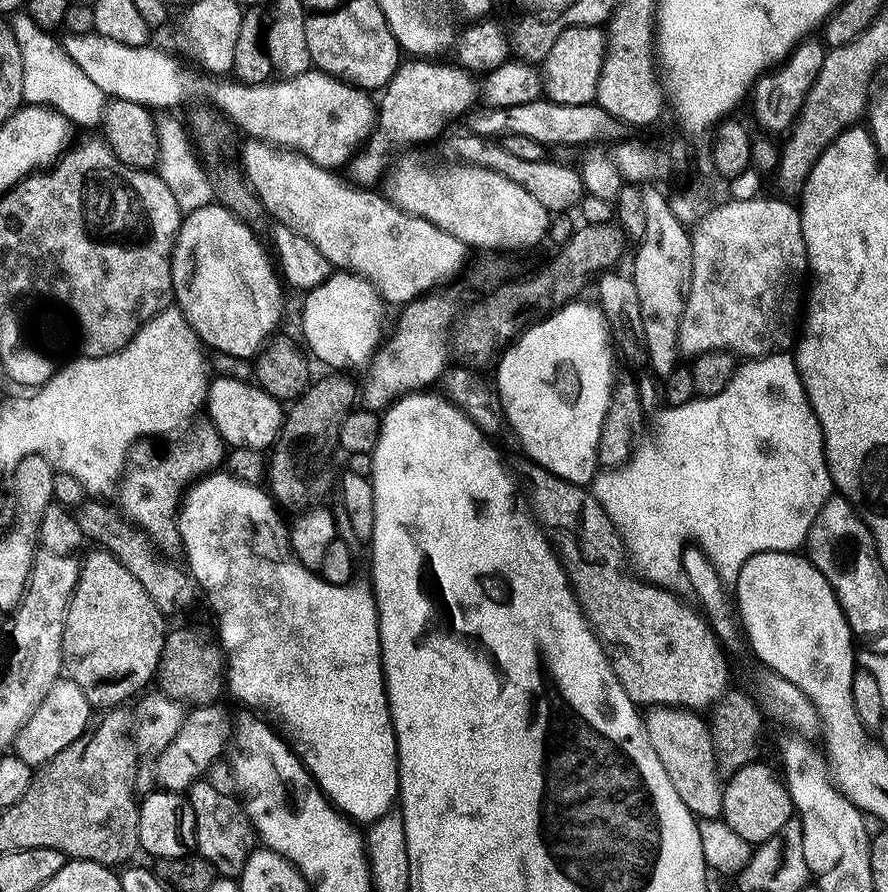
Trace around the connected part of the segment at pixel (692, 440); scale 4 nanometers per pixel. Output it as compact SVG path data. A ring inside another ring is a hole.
M775 352L769 356L745 359L737 367L734 378L730 378L730 386L726 386L722 394L691 399L685 404L676 404L673 408L662 409L661 407L655 413L657 414L656 433L652 437L649 435L632 453L634 458L650 458L650 518L662 518L662 534L636 534L634 571L640 579L648 581L649 584L657 584L659 588L669 590L679 589L680 582L682 584L685 579L683 558L689 542L695 542L704 549L704 553L708 555L710 562L725 582L735 582L740 567L748 558L756 554L761 554L763 551L782 551L785 554L791 554L795 548L803 549L808 543L810 526L814 526L814 518L818 518L818 510L822 510L822 506L826 506L828 499L834 495L834 485L824 453L824 435L818 418L810 406L806 390L802 386L802 378L796 369L795 359L788 352Z

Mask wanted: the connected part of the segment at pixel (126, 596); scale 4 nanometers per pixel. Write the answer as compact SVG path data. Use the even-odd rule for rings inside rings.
M107 550L92 551L96 552L83 557L80 577L66 610L66 626L62 634L62 668L67 679L82 690L93 709L107 710L127 705L144 690L142 688L153 683L166 635L166 616L158 610L158 606L154 606L150 594L146 594L146 586L142 586L142 582L138 582L138 578L134 578L126 566L122 566L117 556Z

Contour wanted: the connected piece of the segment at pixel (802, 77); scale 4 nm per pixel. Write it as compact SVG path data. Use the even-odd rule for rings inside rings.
M805 38L792 49L787 60L779 66L767 71L756 81L751 93L752 110L756 114L756 120L765 128L768 134L774 132L787 133L796 116L800 113L800 107L804 104L806 94L810 86L814 86L814 78L818 78L818 70L822 70L822 62L826 55L826 48L819 39ZM824 47L824 48L823 48Z

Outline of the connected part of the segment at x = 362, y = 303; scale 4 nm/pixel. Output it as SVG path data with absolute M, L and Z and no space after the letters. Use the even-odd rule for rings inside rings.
M336 270L326 282L303 297L304 313L300 316L300 324L304 327L303 343L313 357L316 355L322 363L332 367L329 369L363 369L381 343L386 304L375 283L364 279L363 275Z

